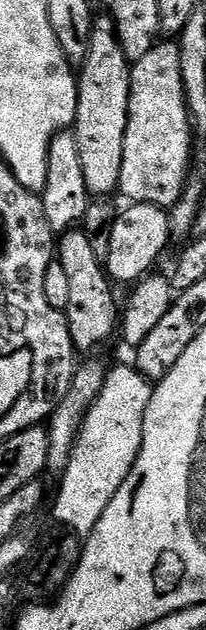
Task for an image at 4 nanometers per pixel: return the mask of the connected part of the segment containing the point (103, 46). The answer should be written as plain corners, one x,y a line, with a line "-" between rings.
95,17
92,44
77,75
78,103
72,133
76,144
80,144
84,184
88,184
88,192
98,200
115,193
120,184
120,164
124,164
124,132
128,128
131,69
132,63
124,56
124,48
120,48
113,18

